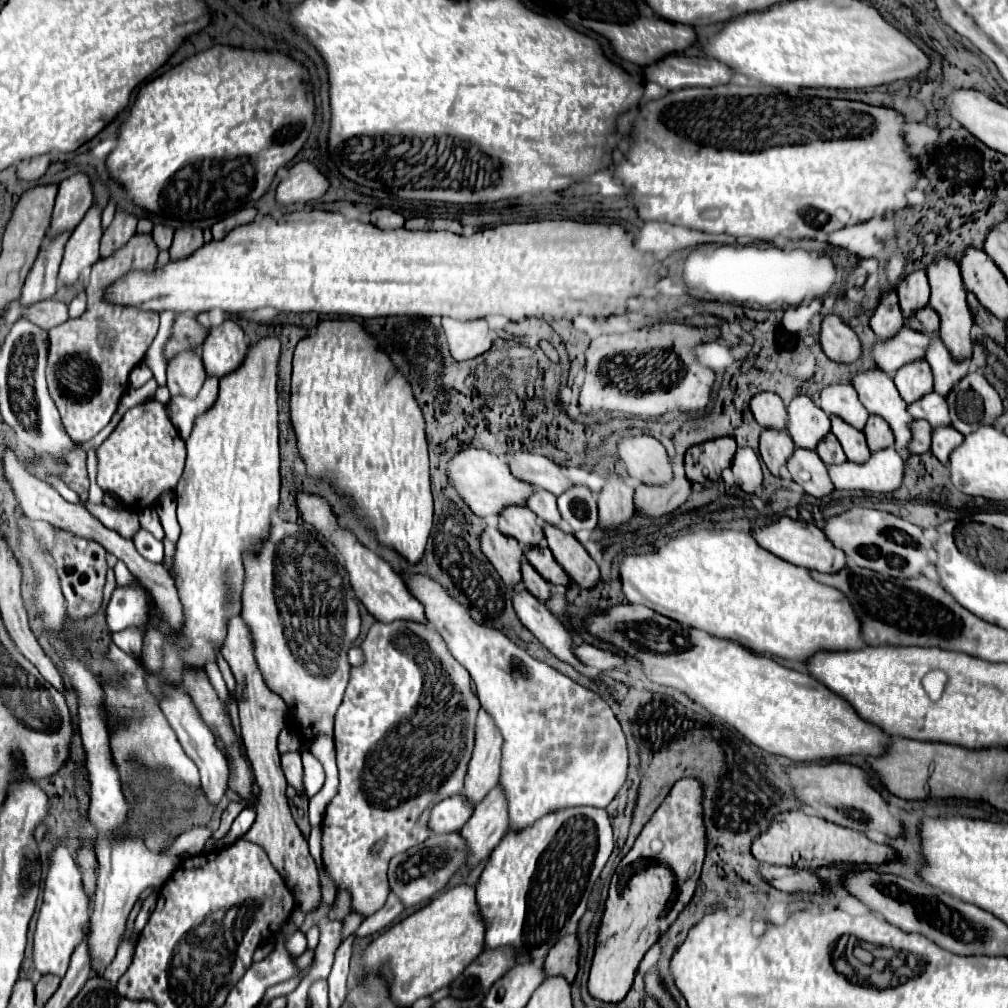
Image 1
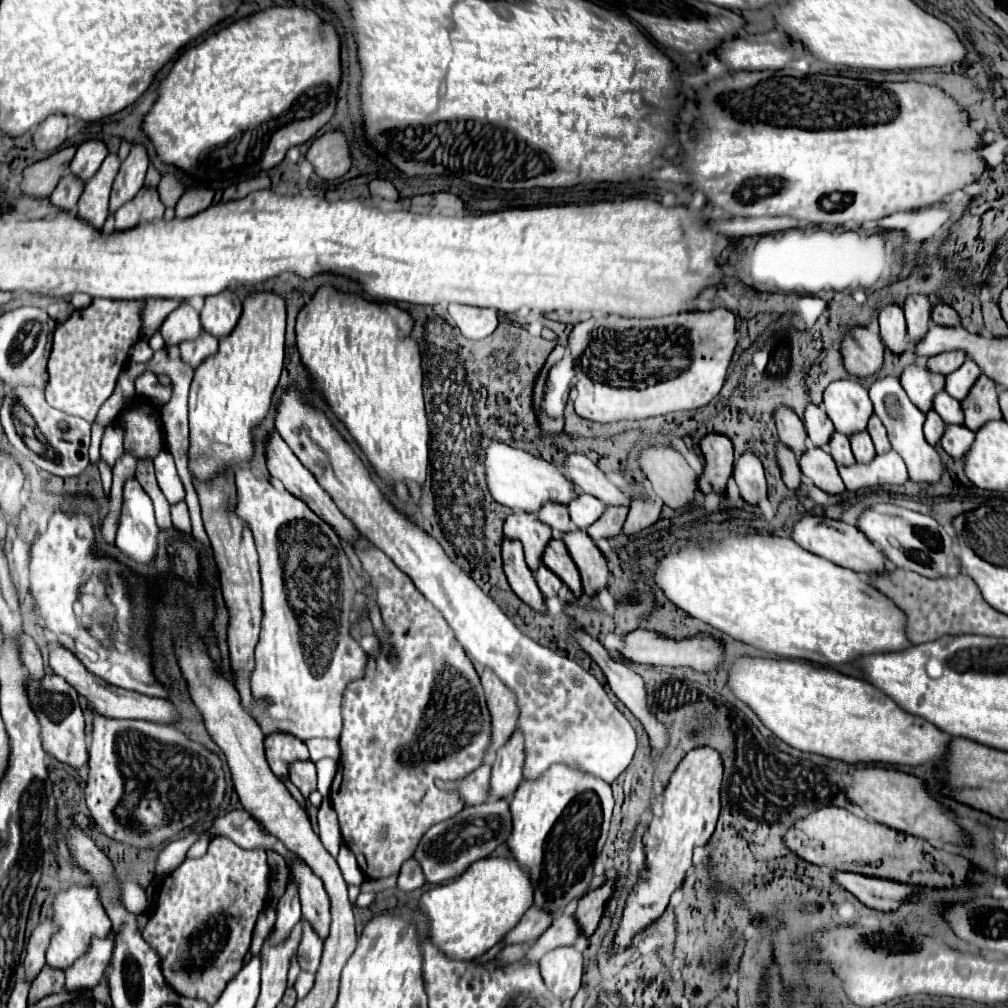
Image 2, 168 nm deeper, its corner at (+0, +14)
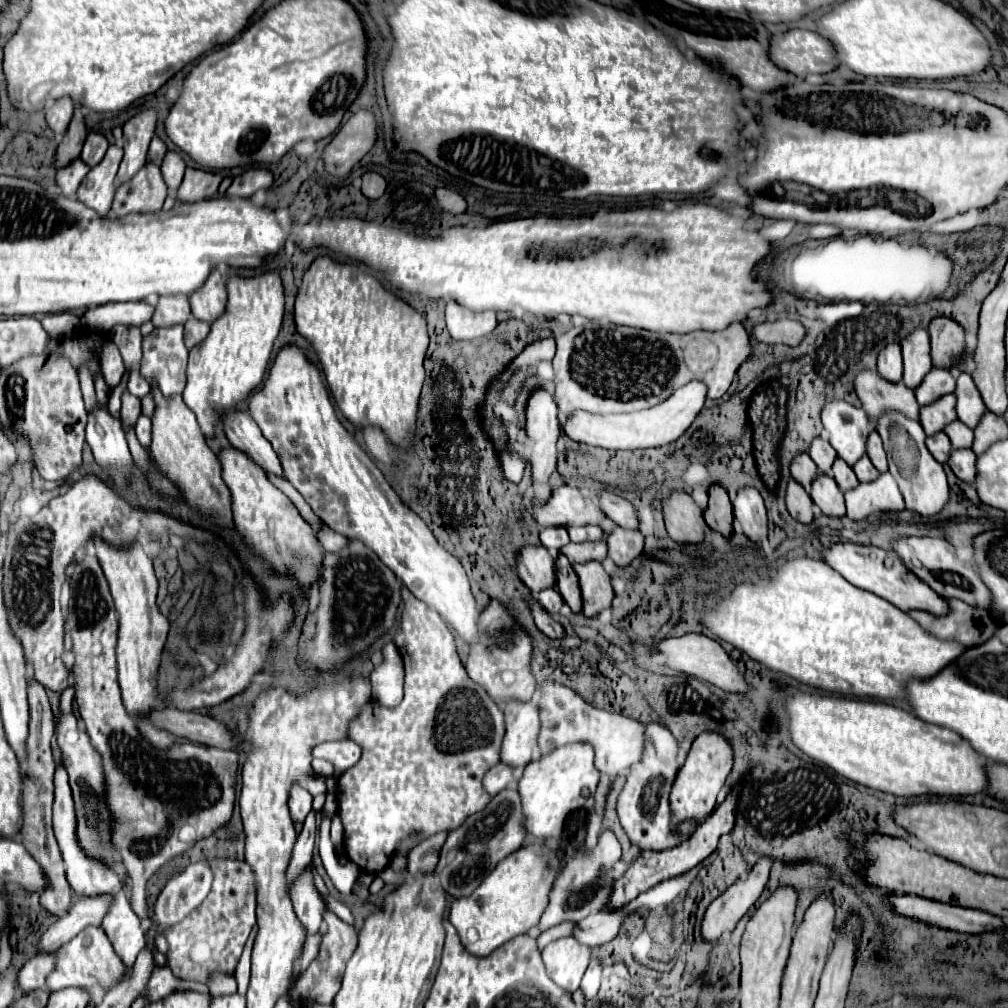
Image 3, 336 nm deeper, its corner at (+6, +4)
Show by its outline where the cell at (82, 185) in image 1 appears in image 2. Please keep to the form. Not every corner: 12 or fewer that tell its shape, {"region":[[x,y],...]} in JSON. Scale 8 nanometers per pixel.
{"region":[[86,141],[76,149],[68,171],[90,181],[108,151],[102,141]]}

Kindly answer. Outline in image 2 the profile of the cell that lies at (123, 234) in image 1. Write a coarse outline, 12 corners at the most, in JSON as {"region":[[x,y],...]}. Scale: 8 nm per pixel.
{"region":[[130,149],[116,175],[110,213],[142,189],[148,169],[146,149]]}

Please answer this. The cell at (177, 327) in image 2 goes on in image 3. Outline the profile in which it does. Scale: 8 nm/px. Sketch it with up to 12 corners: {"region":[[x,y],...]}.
{"region":[[188,295],[158,297],[152,323],[168,327],[190,317]]}

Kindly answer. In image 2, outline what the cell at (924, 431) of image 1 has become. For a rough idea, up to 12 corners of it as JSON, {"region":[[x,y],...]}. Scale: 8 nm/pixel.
{"region":[[932,409],[926,413],[924,435],[936,445],[944,433],[944,421]]}

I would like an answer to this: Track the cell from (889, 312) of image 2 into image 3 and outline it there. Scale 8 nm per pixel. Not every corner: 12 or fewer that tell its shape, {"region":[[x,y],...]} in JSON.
{"region":[[898,343],[878,357],[878,373],[890,383],[902,379],[902,353]]}

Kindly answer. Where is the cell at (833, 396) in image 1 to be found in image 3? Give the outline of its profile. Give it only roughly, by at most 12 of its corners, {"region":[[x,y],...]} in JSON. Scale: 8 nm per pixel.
{"region":[[830,401],[822,423],[852,467],[872,431],[864,409]]}

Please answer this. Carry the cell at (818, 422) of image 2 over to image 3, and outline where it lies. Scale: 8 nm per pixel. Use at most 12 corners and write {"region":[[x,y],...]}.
{"region":[[814,439],[808,455],[820,473],[830,475],[836,451],[824,439]]}

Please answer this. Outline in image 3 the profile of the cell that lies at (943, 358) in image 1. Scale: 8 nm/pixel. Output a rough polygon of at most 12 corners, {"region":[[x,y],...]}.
{"region":[[968,373],[954,393],[958,419],[974,429],[988,409]]}

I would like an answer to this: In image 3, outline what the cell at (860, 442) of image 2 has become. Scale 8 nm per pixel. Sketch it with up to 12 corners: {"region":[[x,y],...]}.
{"region":[[866,455],[854,465],[860,483],[880,475]]}

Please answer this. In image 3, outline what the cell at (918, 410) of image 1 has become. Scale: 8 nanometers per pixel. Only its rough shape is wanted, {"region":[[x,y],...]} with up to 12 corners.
{"region":[[960,421],[950,423],[944,433],[954,449],[970,449],[972,429]]}

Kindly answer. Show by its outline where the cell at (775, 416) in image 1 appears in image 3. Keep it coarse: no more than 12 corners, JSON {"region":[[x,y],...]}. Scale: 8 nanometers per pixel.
{"region":[[808,453],[794,459],[790,471],[806,491],[818,475]]}

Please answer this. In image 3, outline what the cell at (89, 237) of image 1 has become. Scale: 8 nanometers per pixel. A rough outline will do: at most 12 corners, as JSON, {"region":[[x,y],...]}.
{"region":[[110,145],[76,197],[106,215],[112,207],[122,149]]}

